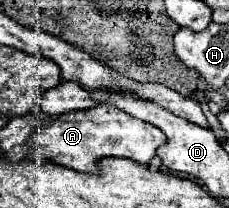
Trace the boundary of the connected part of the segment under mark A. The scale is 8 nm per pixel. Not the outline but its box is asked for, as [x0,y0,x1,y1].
[33,103,165,173]

